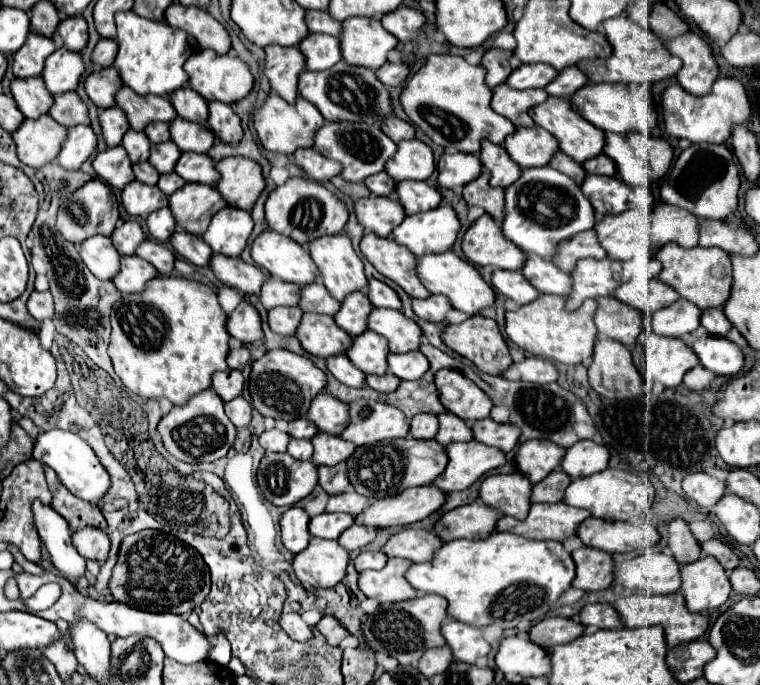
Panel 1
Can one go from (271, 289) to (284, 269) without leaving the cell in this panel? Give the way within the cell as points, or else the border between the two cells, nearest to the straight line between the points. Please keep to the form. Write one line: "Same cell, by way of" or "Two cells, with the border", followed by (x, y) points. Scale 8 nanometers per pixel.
Two cells, with the border (266, 276), (274, 277), (283, 280), (284, 282), (298, 284), (298, 286), (301, 287)

